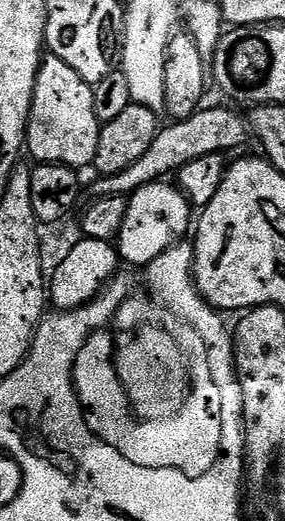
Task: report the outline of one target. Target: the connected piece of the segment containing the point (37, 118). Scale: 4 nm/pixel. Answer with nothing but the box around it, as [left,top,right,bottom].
[27,55,103,171]

